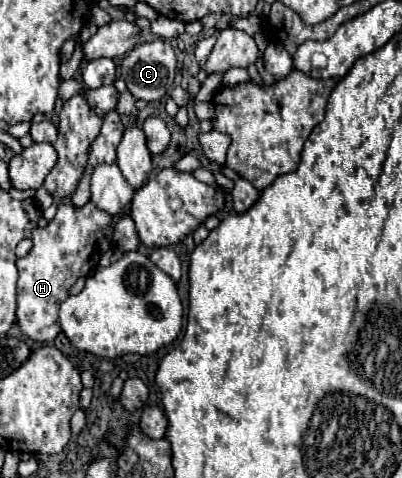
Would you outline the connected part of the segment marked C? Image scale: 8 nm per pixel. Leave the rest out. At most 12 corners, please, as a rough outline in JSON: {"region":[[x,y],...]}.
{"region":[[155,39],[119,65],[135,99],[157,101],[173,87],[175,51]]}

